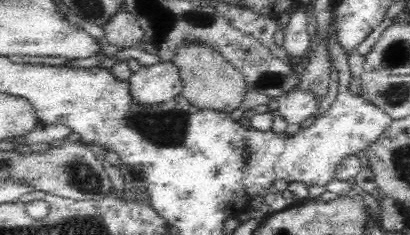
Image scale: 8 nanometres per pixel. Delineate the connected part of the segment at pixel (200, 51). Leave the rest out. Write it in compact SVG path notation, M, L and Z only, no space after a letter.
M184 41L178 46L170 60L176 66L182 79L181 96L198 109L218 109L220 112L232 113L238 109L247 94L247 85L243 75L212 44L204 41Z

